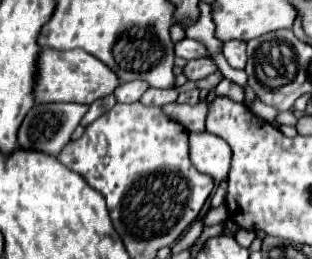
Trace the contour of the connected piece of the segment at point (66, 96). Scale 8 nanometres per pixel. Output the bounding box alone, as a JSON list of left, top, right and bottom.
[35,50,121,104]

